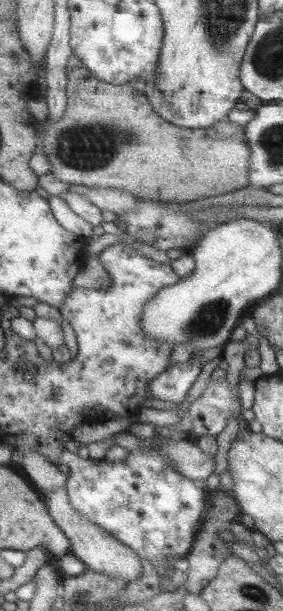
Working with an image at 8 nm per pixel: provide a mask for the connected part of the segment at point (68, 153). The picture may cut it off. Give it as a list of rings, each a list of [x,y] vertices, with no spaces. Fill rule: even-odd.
[[[73,54],[68,65],[70,83],[65,117],[61,121],[50,121],[48,118],[38,125],[39,148],[47,152],[53,165],[49,174],[58,181],[91,188],[123,189],[147,201],[177,204],[225,195],[248,185],[251,153],[246,143],[245,127],[238,127],[233,137],[226,137],[218,135],[216,129],[212,128],[191,129],[169,123],[155,111],[145,90],[134,90],[128,83],[101,89],[97,93],[97,103],[91,105],[87,103],[87,93],[95,95],[97,89],[93,89],[93,93],[89,89],[95,87],[91,81],[97,79],[78,55]]]

